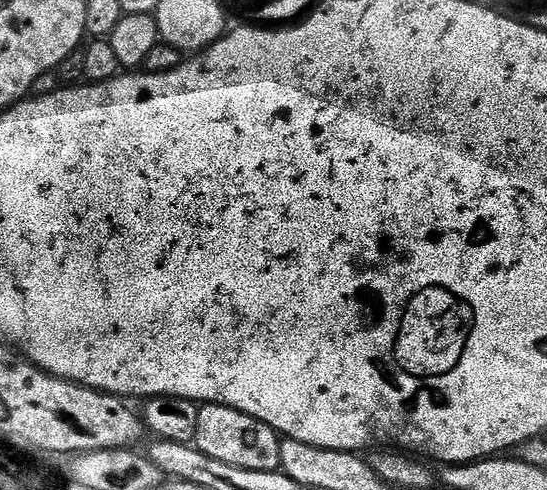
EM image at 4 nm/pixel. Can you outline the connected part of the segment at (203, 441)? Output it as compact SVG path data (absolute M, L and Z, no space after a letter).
M200 405L198 411L198 435L195 448L202 451L202 455L210 455L210 459L219 459L222 463L230 463L230 467L242 467L246 471L274 471L280 469L282 451L280 450L280 434L275 433L262 419L254 419L254 415L246 415L234 407L225 405Z

